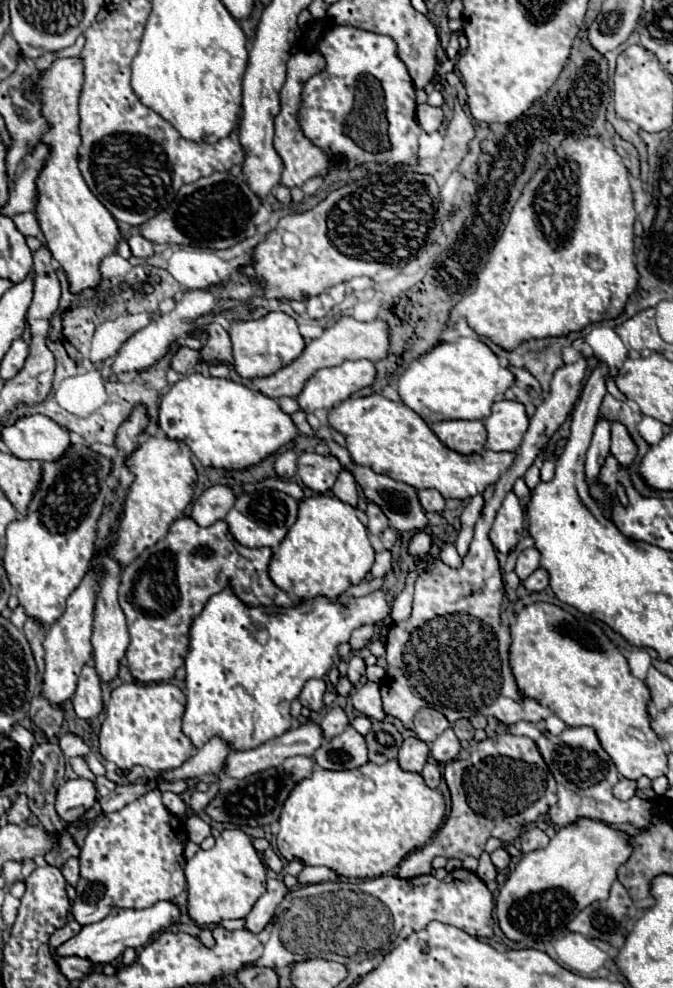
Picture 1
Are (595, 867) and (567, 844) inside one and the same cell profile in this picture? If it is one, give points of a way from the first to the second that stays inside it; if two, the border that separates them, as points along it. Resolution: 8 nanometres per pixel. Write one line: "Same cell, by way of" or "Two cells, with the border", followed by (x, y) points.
Same cell, by way of (582, 857)

